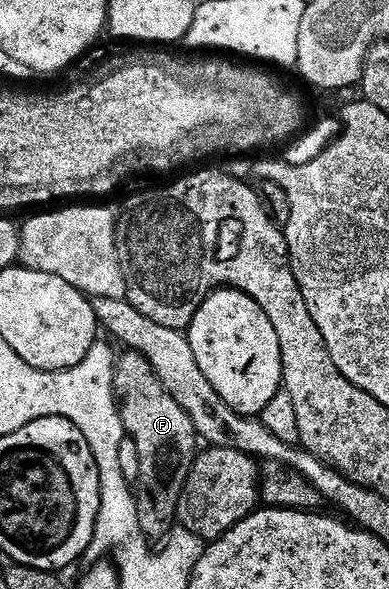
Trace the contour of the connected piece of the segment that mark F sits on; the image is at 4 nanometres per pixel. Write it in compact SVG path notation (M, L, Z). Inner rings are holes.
M125 350L122 355L113 367L113 392L117 395L126 435L139 451L139 476L135 483L139 528L147 540L165 540L178 525L179 496L199 453L197 429L191 424L191 416L179 408L175 396L163 388L142 354Z

